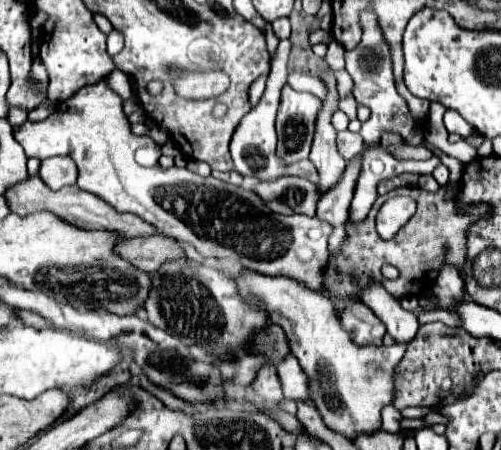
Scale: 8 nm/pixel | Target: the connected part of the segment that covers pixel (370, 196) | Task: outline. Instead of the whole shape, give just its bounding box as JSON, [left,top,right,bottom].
[350,149,440,221]

